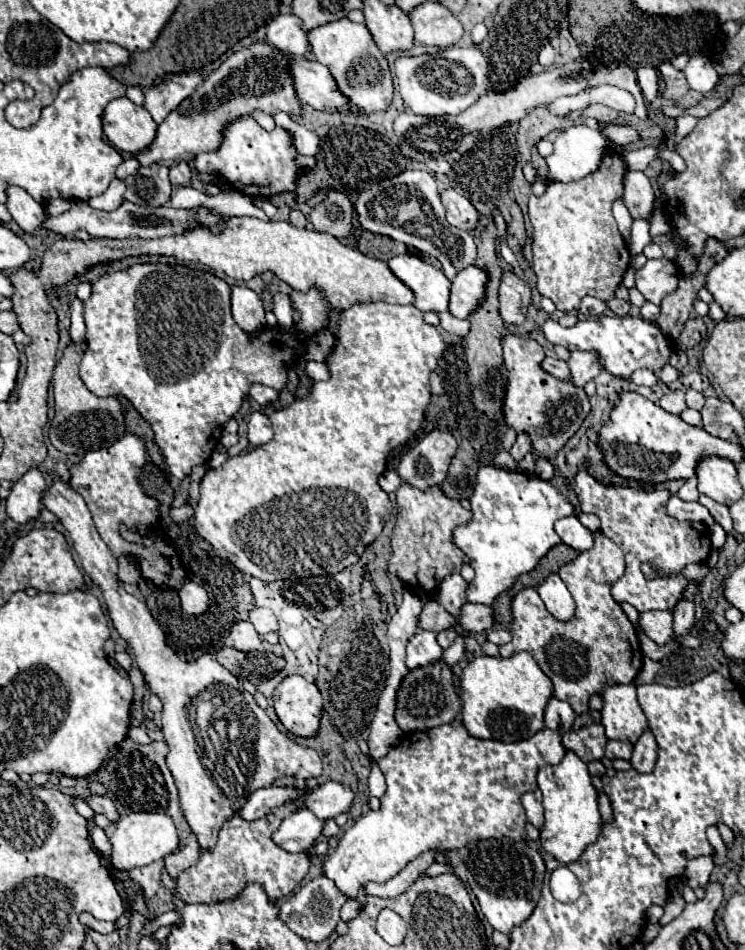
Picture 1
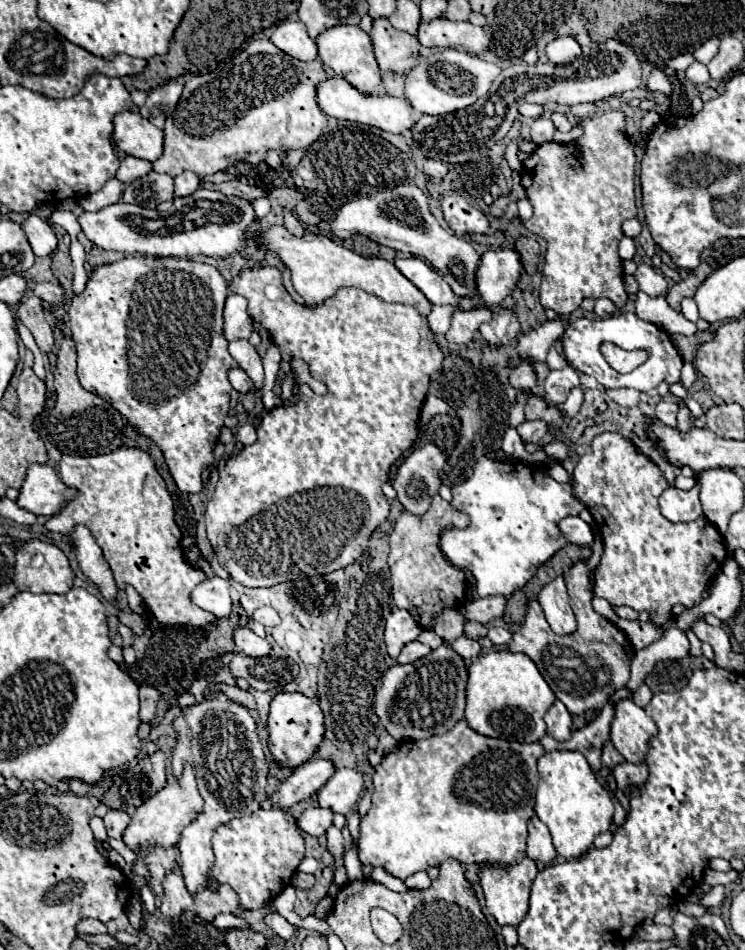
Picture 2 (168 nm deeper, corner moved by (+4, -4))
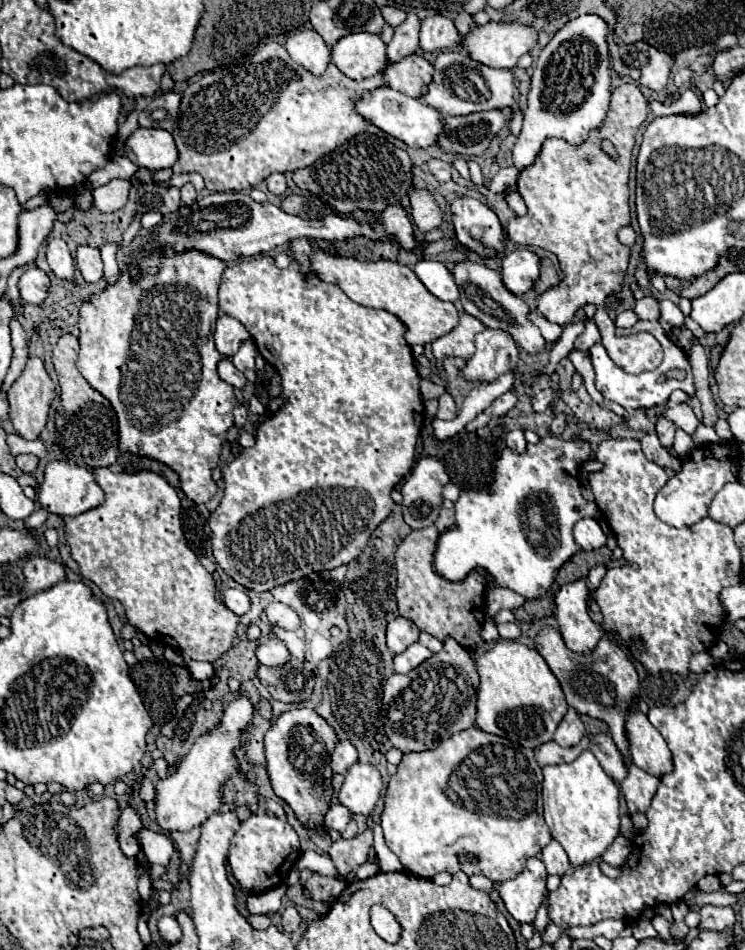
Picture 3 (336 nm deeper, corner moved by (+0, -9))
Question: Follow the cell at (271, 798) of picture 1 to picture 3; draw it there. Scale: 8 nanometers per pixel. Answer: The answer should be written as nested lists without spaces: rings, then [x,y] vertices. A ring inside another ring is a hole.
[[[338,742],[330,760],[332,774],[344,774],[356,760],[358,760],[356,748],[350,742]]]

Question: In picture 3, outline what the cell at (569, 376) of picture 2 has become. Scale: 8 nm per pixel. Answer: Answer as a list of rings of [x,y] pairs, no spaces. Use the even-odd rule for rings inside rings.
[[[554,388],[540,390],[540,392],[534,396],[534,400],[532,400],[534,412],[544,412],[544,410],[550,406],[550,402],[556,398],[556,392],[558,392],[558,390],[554,390]]]

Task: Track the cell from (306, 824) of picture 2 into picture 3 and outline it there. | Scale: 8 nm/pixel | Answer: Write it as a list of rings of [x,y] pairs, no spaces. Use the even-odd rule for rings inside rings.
[[[332,804],[328,808],[328,812],[324,814],[324,828],[326,830],[338,830],[338,832],[344,832],[348,820],[350,820],[350,812],[348,808],[340,806],[340,804]]]

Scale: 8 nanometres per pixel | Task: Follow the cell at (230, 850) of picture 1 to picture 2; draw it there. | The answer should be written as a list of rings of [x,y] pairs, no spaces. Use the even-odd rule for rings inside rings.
[[[278,807],[260,809],[220,825],[212,845],[216,855],[212,879],[220,885],[228,883],[246,909],[260,909],[272,901],[290,883],[298,863],[304,859],[304,839],[296,827],[296,819]]]

